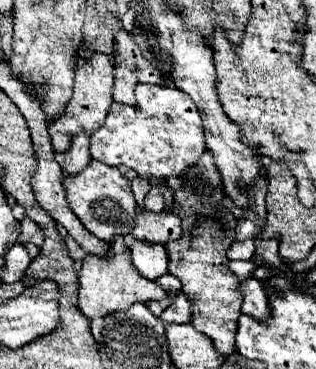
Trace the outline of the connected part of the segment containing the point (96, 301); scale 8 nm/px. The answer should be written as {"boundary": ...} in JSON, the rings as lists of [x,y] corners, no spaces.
{"boundary":[[[113,237],[109,241],[109,255],[107,257],[97,257],[87,253],[83,259],[83,265],[79,269],[79,295],[77,295],[77,307],[87,319],[93,317],[103,317],[113,311],[127,309],[135,301],[149,301],[149,299],[163,299],[165,291],[155,283],[145,277],[141,277],[131,261],[129,261],[129,249],[125,245],[123,237]]]}

